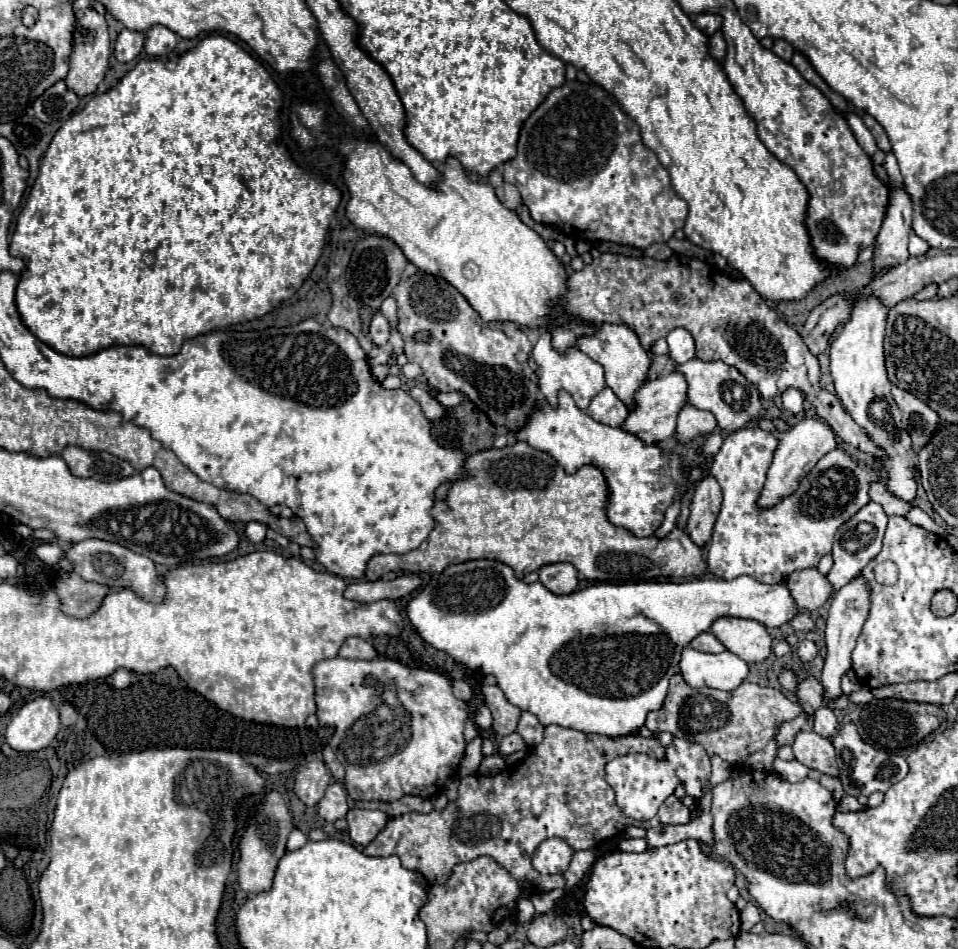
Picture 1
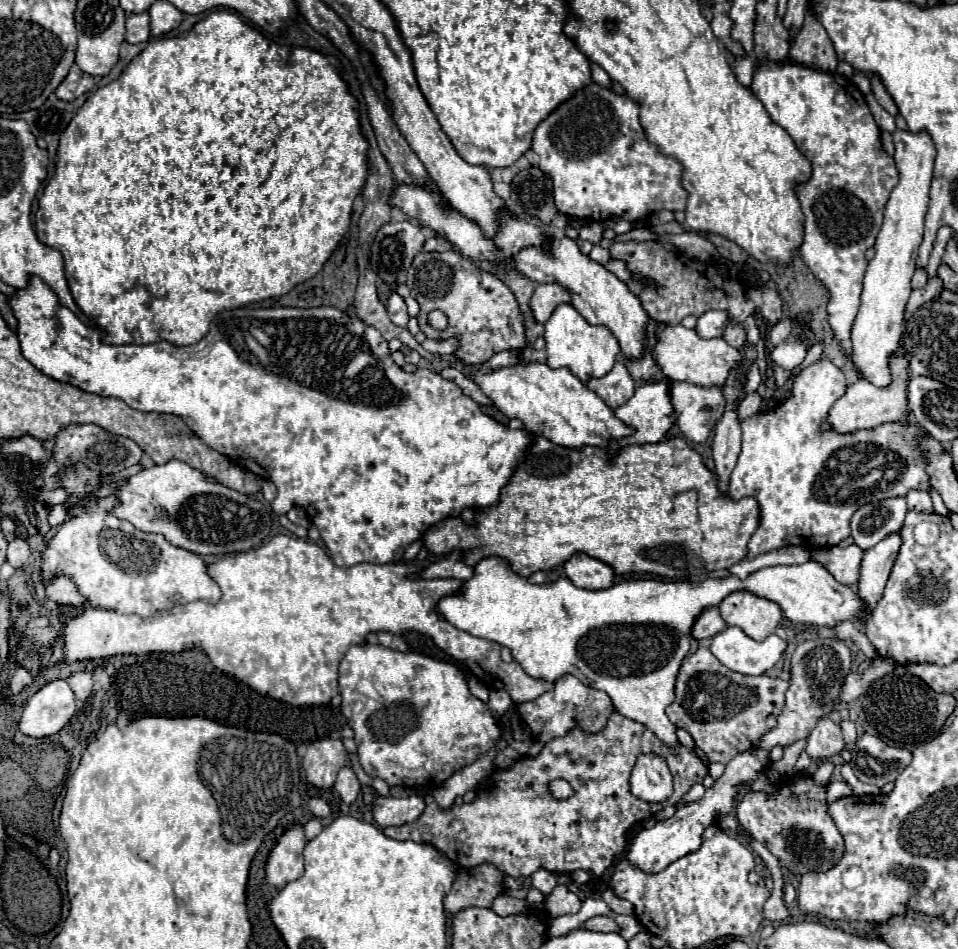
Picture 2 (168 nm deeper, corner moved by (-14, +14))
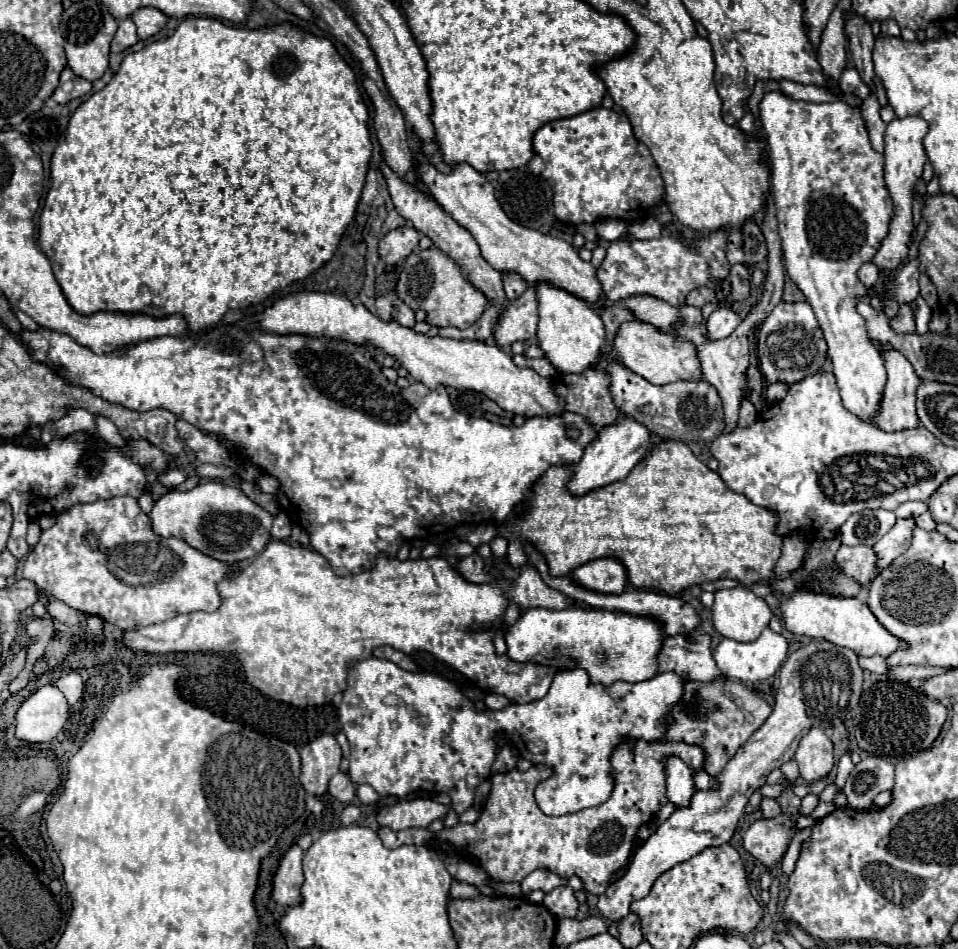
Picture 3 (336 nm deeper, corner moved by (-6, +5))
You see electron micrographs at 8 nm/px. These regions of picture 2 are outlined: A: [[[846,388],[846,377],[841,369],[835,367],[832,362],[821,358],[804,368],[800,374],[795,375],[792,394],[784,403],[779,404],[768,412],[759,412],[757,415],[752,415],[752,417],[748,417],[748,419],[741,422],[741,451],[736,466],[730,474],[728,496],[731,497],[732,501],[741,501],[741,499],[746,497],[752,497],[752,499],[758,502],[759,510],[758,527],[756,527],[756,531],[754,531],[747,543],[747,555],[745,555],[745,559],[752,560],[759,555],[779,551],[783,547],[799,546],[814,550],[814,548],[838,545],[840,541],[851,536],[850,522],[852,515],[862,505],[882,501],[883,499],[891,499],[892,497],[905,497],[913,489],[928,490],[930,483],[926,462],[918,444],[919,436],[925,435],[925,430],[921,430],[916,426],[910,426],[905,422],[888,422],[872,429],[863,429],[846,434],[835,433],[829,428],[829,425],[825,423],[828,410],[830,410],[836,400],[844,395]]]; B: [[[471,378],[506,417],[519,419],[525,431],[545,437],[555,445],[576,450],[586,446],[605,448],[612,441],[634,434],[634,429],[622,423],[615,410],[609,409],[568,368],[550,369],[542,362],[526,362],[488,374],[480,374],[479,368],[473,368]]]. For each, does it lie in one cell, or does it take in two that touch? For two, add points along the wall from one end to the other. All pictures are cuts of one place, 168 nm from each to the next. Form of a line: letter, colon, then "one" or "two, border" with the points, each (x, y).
A: one
B: one

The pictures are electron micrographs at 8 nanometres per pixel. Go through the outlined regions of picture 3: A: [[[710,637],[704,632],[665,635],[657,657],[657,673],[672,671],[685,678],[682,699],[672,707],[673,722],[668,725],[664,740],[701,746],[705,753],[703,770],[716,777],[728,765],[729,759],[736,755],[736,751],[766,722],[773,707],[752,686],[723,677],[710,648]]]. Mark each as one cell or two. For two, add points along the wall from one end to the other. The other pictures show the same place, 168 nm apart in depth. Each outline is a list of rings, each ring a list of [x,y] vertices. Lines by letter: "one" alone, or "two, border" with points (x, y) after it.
A: two, border (723, 677), (712, 681), (685, 681)

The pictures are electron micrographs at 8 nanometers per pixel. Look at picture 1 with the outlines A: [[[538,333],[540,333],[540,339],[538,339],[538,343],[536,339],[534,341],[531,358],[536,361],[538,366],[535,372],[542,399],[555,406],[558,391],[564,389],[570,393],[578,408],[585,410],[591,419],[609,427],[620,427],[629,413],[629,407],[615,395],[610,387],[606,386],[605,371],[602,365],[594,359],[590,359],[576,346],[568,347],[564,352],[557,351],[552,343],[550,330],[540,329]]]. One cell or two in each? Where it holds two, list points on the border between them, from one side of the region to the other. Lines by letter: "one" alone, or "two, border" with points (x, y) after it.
A: two, border (607, 386), (586, 405), (585, 410)

